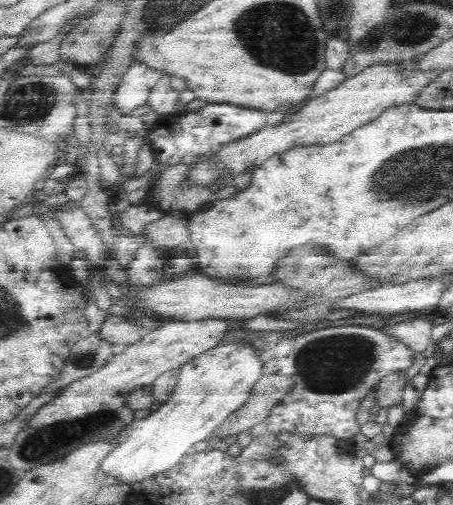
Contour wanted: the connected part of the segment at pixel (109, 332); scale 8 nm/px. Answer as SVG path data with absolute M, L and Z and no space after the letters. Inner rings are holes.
M108 314L96 335L117 347L124 347L140 341L144 331L123 316Z

